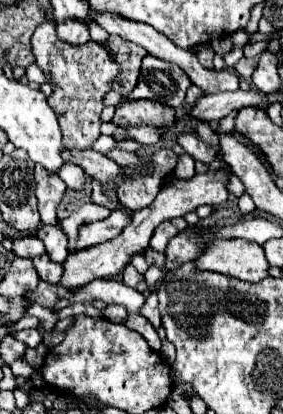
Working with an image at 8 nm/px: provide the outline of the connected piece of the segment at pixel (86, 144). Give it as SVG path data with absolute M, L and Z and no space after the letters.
M43 22L33 38L33 56L35 64L51 80L53 94L47 98L49 106L59 118L63 130L63 144L67 150L91 150L93 142L101 136L101 110L105 108L103 98L111 90L113 78L119 74L119 64L111 58L109 50L103 44L87 42L83 46L71 46L61 42L55 36L55 22Z

